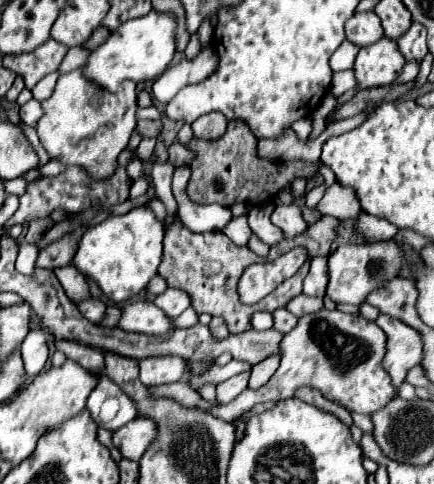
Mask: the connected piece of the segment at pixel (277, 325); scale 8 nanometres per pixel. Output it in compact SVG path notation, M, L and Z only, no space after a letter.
M277 308L273 312L273 328L281 334L287 334L289 330L293 330L293 326L297 324L297 316L293 316L291 312L287 312L285 308Z

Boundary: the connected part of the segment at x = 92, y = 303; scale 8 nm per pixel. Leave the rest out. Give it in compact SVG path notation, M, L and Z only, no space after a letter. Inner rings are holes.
M95 298L79 302L77 308L79 308L81 314L83 314L89 322L93 322L93 324L99 324L99 322L105 318L105 310L107 310L107 306L105 306L101 300L95 300Z

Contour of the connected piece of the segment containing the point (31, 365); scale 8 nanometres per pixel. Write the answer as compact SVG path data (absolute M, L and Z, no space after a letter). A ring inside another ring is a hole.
M43 328L29 330L21 346L21 356L23 356L24 369L29 378L37 376L45 368L45 362L49 358L49 348L47 348L47 336Z

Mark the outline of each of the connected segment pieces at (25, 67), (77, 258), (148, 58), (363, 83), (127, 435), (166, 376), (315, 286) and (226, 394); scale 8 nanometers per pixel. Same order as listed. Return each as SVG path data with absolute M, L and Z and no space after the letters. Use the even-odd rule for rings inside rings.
M49 38L47 44L23 56L3 56L3 66L13 70L25 80L27 88L33 88L43 76L55 72L67 54L67 46Z
M147 206L133 208L123 216L107 216L83 234L79 240L79 250L73 256L73 266L83 276L95 280L109 300L127 302L137 296L157 274L163 252L163 236L165 226Z
M151 10L147 16L127 20L127 24L121 24L103 46L91 52L87 58L87 78L91 78L95 84L115 92L123 80L133 82L145 82L155 80L161 76L169 62L175 56L175 32L177 32L177 16L173 12L155 12Z
M385 36L381 40L377 40L375 44L361 48L355 60L355 76L357 76L357 84L359 88L375 88L375 86L385 86L391 84L403 70L405 60L403 54L399 52L397 40L387 40Z
M135 418L131 424L113 432L113 444L121 450L123 458L141 460L143 452L147 452L149 444L153 444L159 428L153 424L155 420L149 418Z
M179 356L143 358L139 360L139 368L141 368L141 382L145 386L179 382L183 376L189 374L189 364Z
M319 256L311 260L311 270L305 278L305 286L303 286L303 294L309 296L325 296L329 284L329 256Z
M241 372L221 384L217 384L217 398L221 404L231 402L233 398L237 398L249 384L249 372Z

